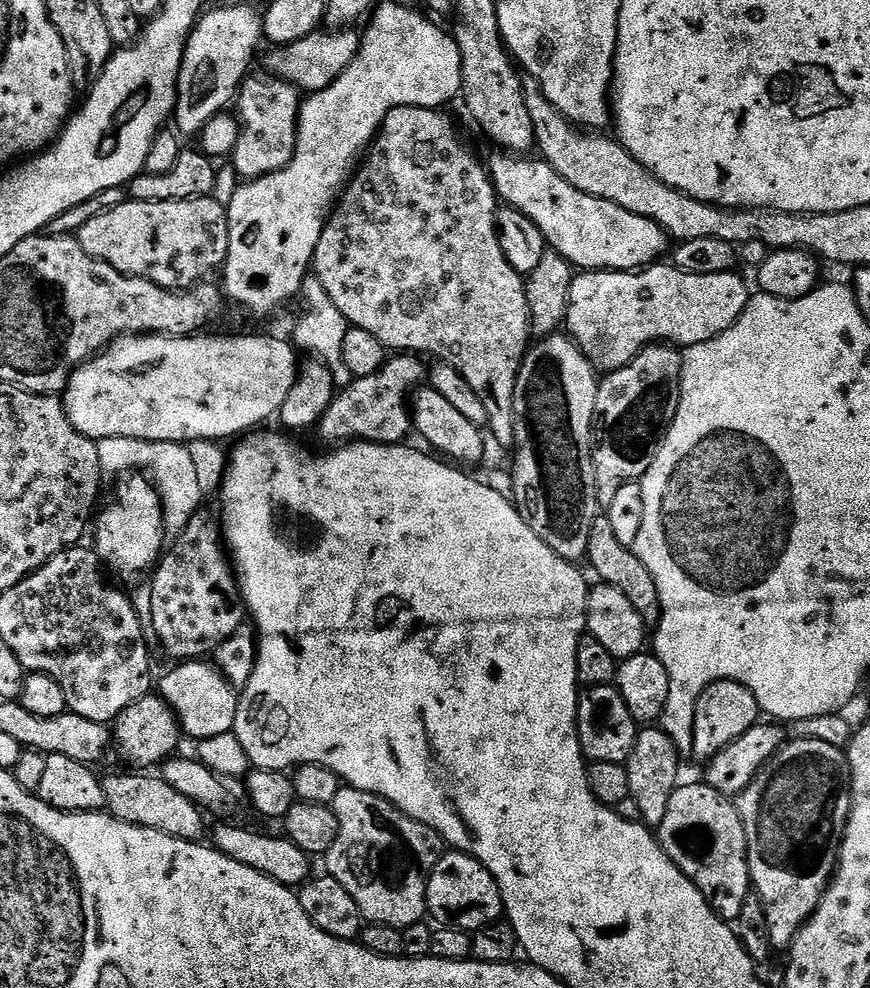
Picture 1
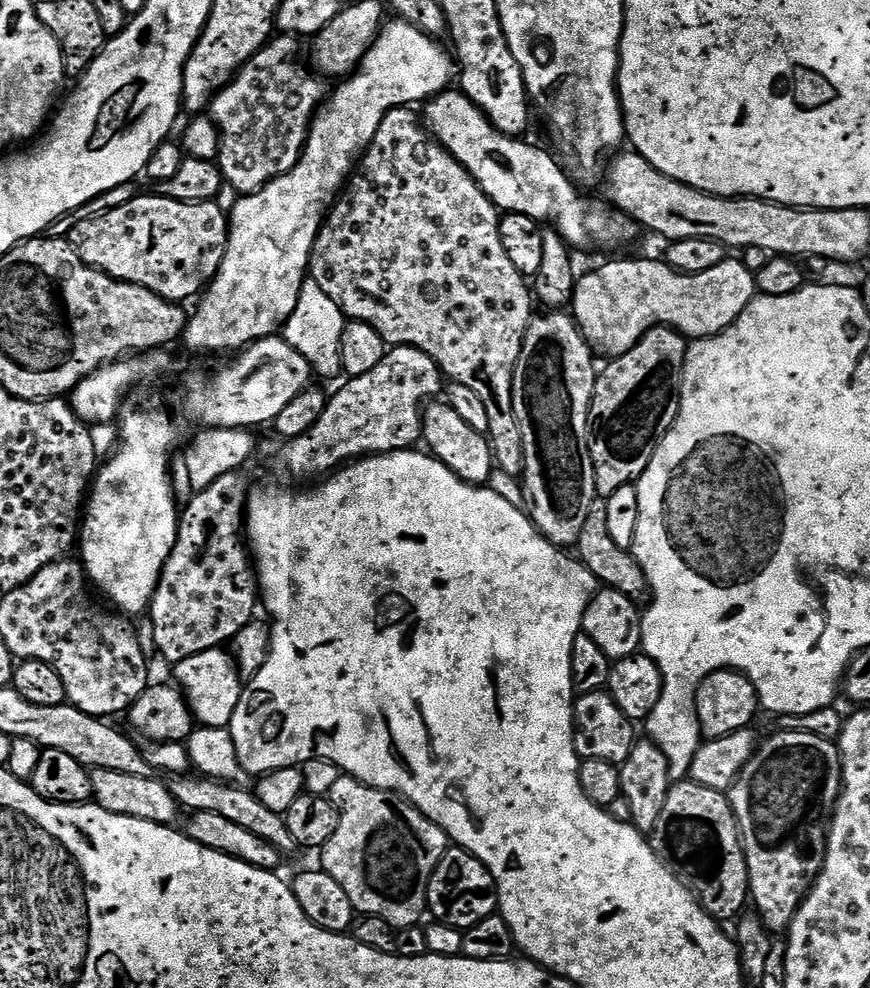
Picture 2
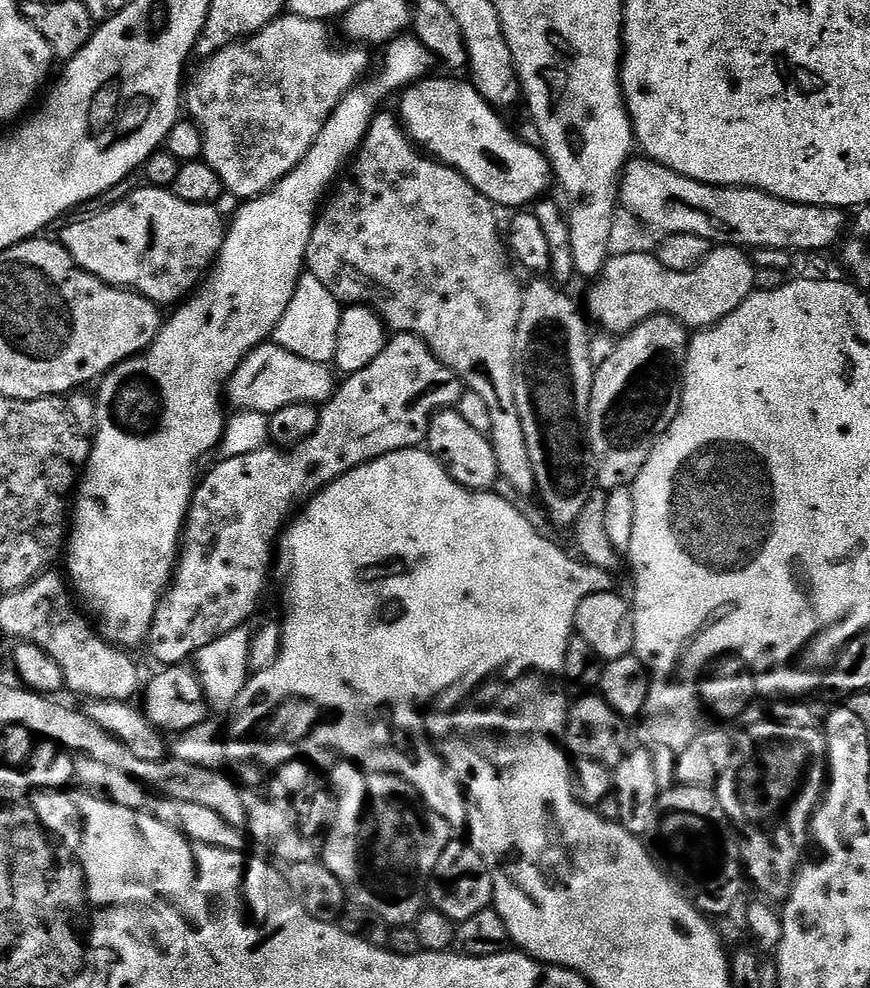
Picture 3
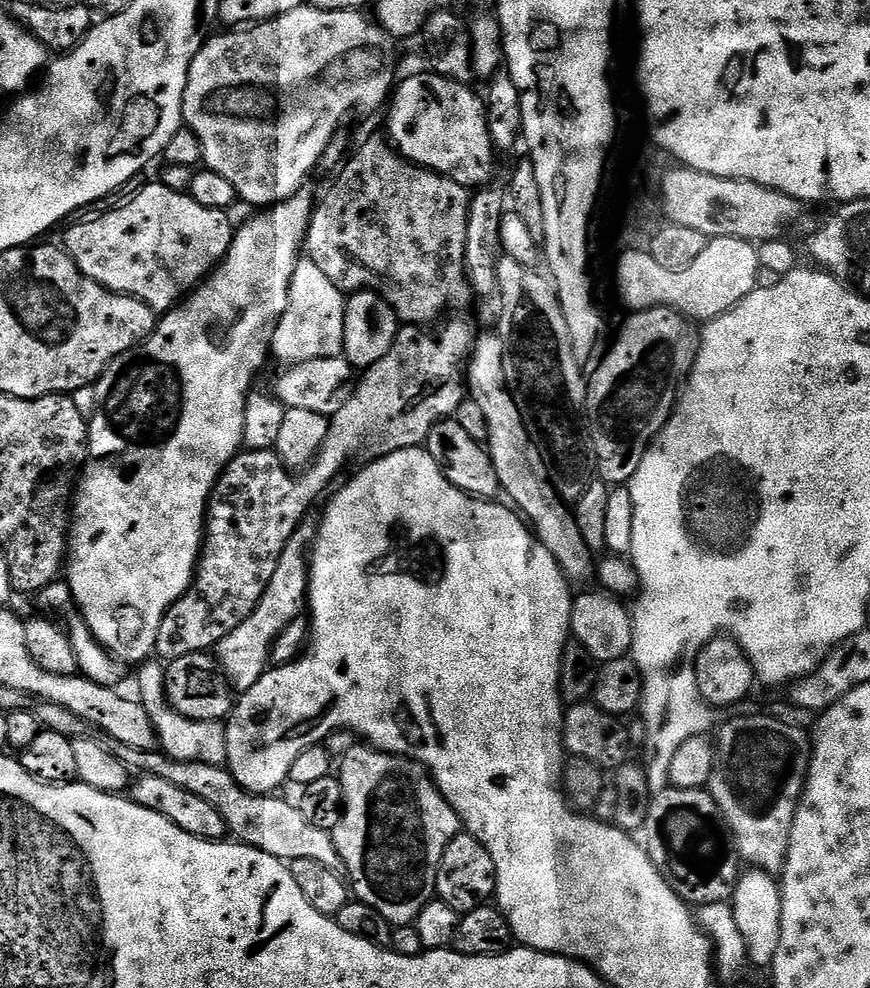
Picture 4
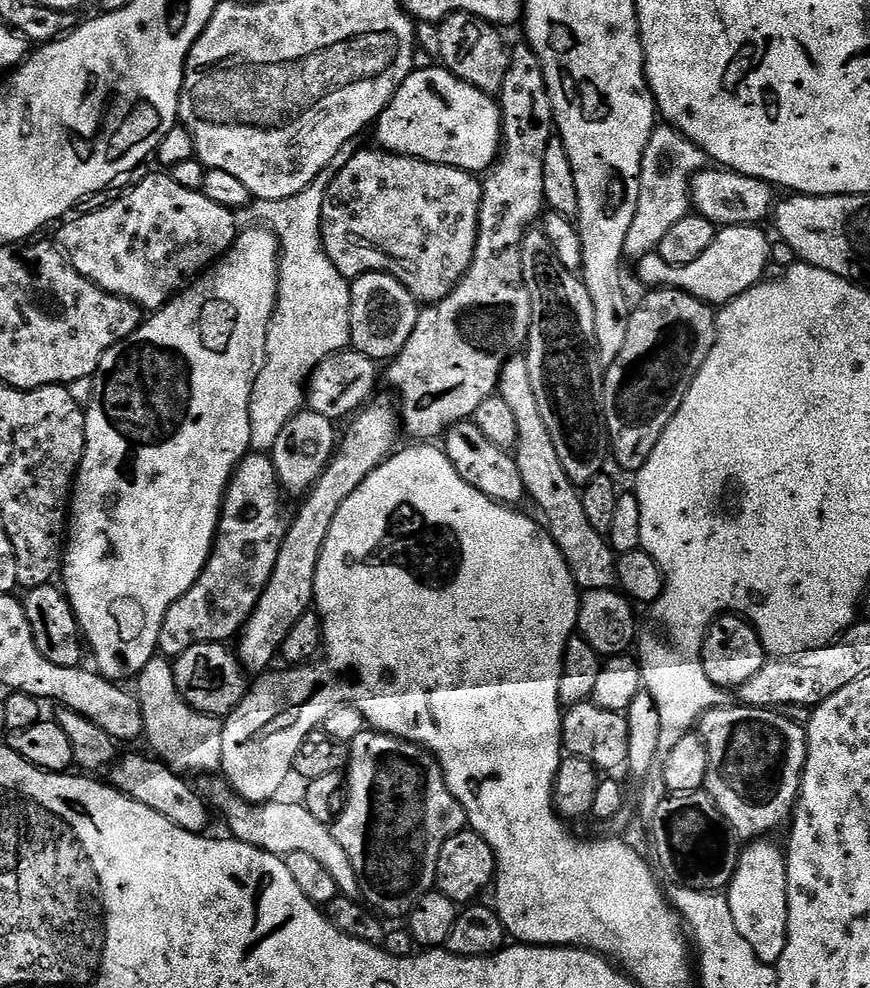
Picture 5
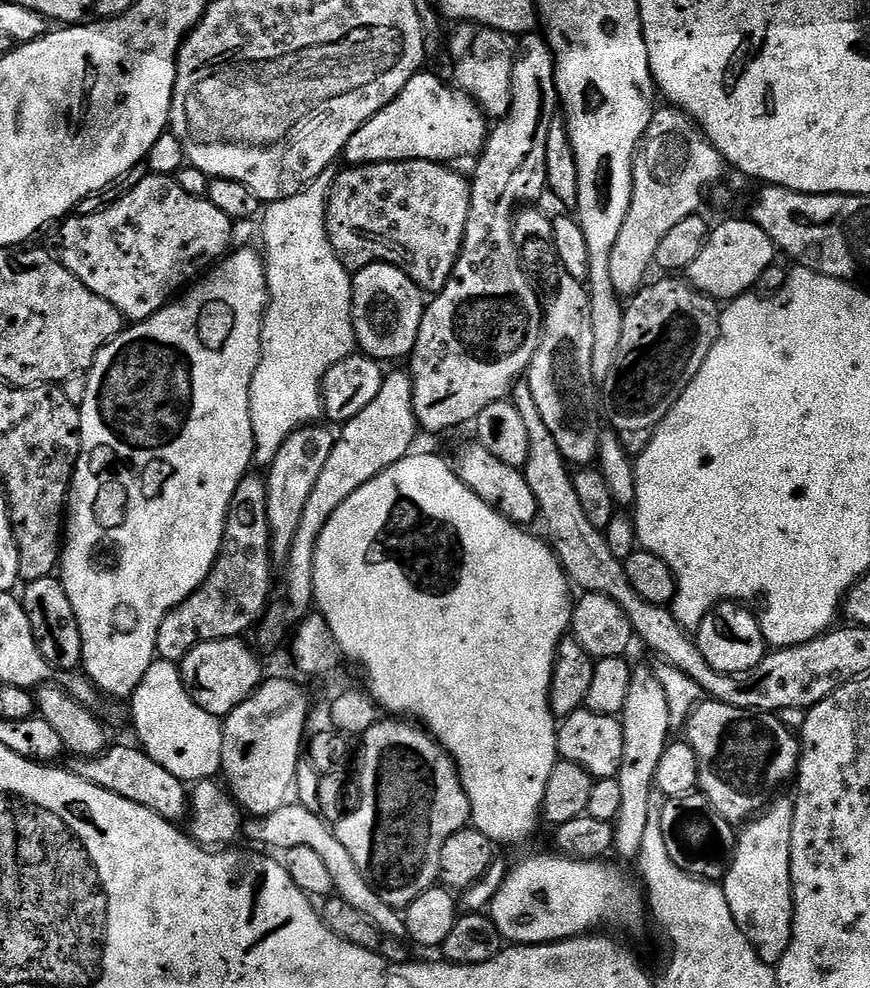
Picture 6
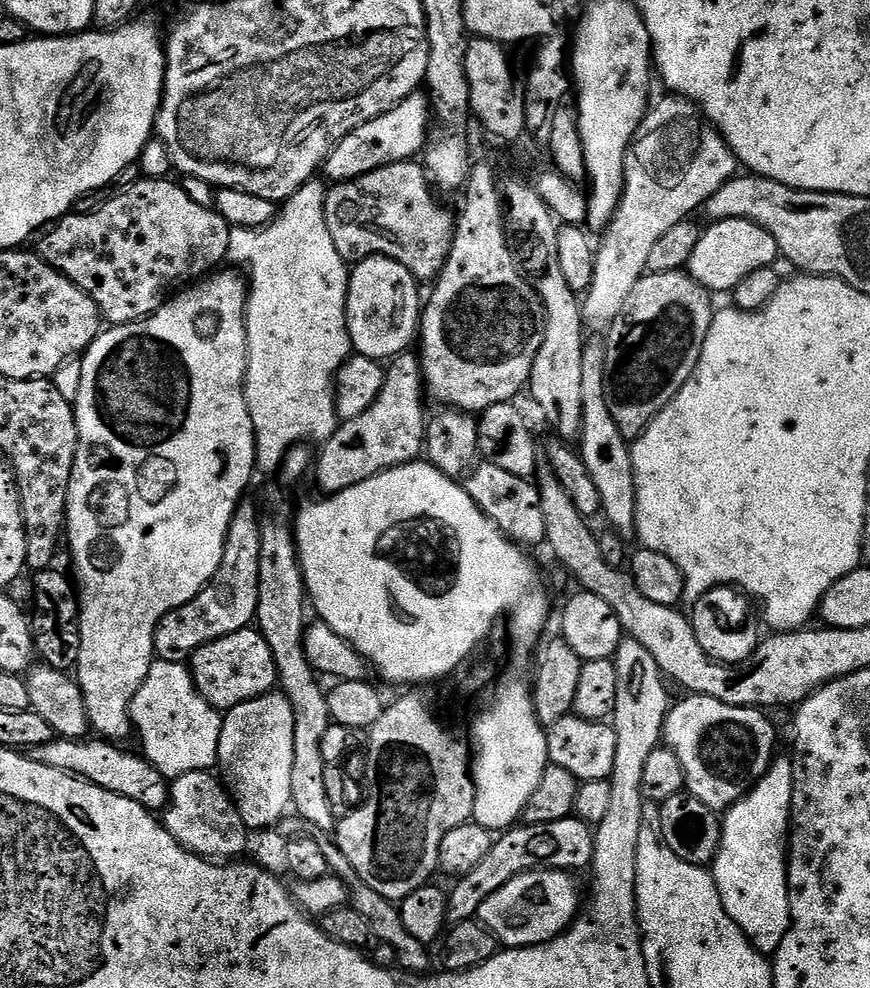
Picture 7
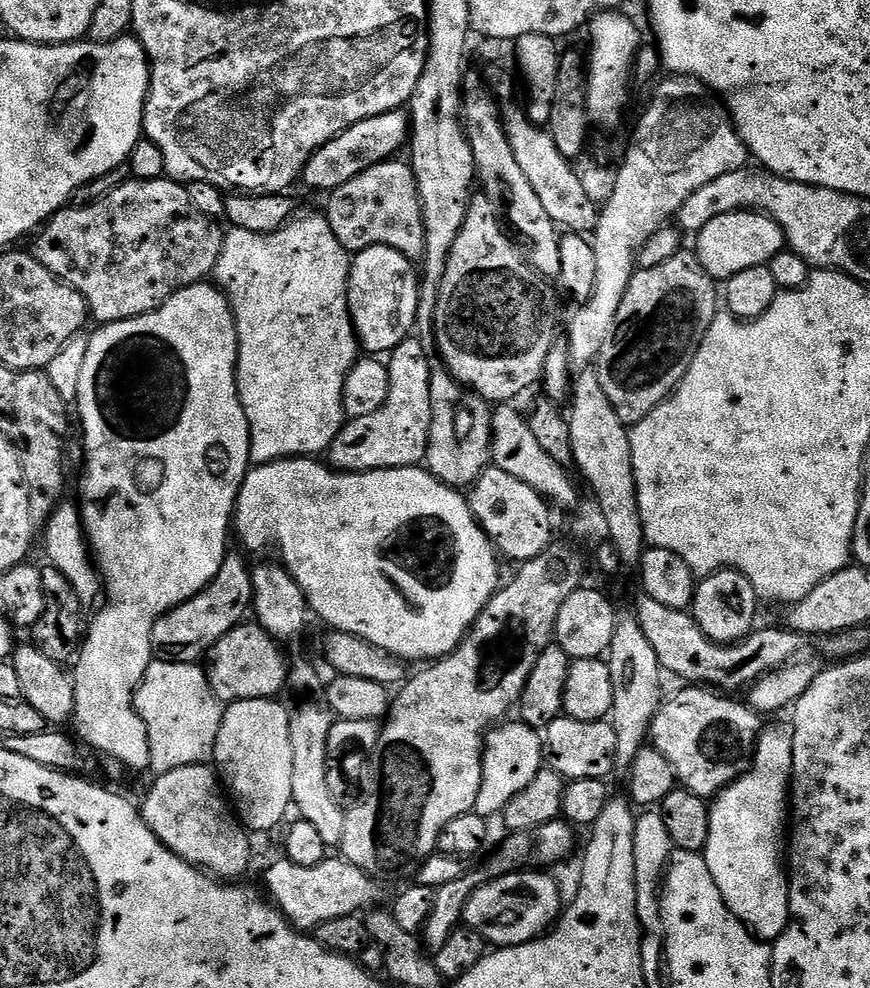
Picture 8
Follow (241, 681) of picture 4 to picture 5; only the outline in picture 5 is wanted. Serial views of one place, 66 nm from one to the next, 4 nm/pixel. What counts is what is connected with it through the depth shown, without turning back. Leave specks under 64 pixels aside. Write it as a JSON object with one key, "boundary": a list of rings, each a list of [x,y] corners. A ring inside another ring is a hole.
{"boundary":[[[378,400],[361,408],[351,417],[352,425],[345,432],[343,429],[336,451],[332,453],[332,461],[316,485],[309,488],[301,499],[305,500],[301,502],[296,517],[291,517],[288,533],[284,535],[278,550],[278,562],[274,562],[274,574],[270,574],[270,582],[266,582],[256,609],[238,636],[238,659],[244,665],[245,673],[264,674],[273,667],[272,659],[277,659],[281,644],[290,634],[290,626],[294,626],[294,622],[298,622],[298,618],[302,618],[313,607],[318,558],[342,502],[354,494],[358,486],[362,486],[362,482],[378,465],[397,451],[396,435],[402,432],[397,409],[393,405],[391,408],[384,400]]]}

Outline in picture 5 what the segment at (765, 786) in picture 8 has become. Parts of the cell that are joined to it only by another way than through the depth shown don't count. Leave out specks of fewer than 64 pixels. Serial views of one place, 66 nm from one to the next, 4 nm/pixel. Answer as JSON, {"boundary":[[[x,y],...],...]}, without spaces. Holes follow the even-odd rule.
{"boundary":[[[768,838],[757,839],[741,851],[726,895],[738,934],[750,942],[750,950],[754,950],[762,962],[775,966],[780,963],[788,941],[788,865],[781,845],[779,848],[770,841]]]}

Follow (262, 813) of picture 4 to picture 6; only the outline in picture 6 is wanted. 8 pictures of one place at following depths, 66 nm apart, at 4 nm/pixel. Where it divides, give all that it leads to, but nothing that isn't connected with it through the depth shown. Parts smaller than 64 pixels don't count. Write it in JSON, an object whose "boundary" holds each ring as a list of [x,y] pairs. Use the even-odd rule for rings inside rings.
{"boundary":[[[299,802],[291,803],[281,803],[278,810],[274,810],[263,819],[249,819],[246,824],[246,836],[248,832],[250,839],[261,840],[262,843],[269,844],[277,850],[294,846],[310,846],[310,850],[315,850],[322,857],[322,863],[330,873],[335,895],[341,896],[343,900],[350,902],[350,906],[355,906],[360,913],[366,914],[366,918],[370,918],[370,922],[374,922],[374,926],[378,926],[381,933],[397,938],[403,937],[405,931],[401,913],[391,908],[386,902],[382,902],[378,894],[374,894],[370,882],[362,878],[362,870],[358,870],[354,858],[350,858],[346,846],[342,846],[342,842],[336,836],[333,825],[325,820],[319,811],[306,808]]]}

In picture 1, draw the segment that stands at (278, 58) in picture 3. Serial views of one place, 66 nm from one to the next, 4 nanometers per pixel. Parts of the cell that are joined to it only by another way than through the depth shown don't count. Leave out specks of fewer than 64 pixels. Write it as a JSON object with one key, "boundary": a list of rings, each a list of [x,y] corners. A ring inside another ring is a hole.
{"boundary":[[[271,74],[263,75],[249,75],[240,85],[240,91],[234,101],[234,112],[240,121],[240,137],[236,143],[236,148],[230,153],[230,164],[236,168],[238,176],[248,182],[282,170],[291,162],[292,156],[296,153],[296,135],[300,121],[302,93],[290,82],[280,80]]]}

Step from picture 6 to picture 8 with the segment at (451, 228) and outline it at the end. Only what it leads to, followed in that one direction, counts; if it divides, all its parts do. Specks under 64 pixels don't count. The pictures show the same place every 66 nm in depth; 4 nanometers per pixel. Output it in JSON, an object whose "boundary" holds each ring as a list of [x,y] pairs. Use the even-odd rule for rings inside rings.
{"boundary":[[[400,158],[385,160],[327,193],[326,200],[330,230],[340,241],[341,247],[349,253],[355,254],[374,246],[393,248],[409,258],[419,257],[423,253],[424,229],[420,197],[411,163],[404,161],[403,164]]]}

